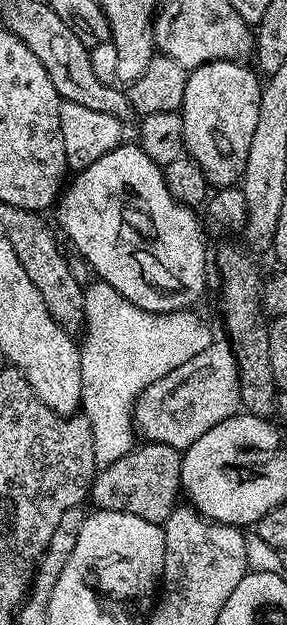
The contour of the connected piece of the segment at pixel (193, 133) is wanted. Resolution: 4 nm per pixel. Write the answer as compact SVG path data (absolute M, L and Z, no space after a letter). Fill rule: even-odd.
M209 61L206 65L189 70L187 91L183 91L183 103L179 112L183 123L185 153L195 163L199 163L205 181L208 184L221 185L217 187L233 187L240 182L247 167L247 151L251 151L251 138L255 136L255 127L259 123L263 85L260 80L257 82L258 74L253 74L247 66L248 64L238 61Z

